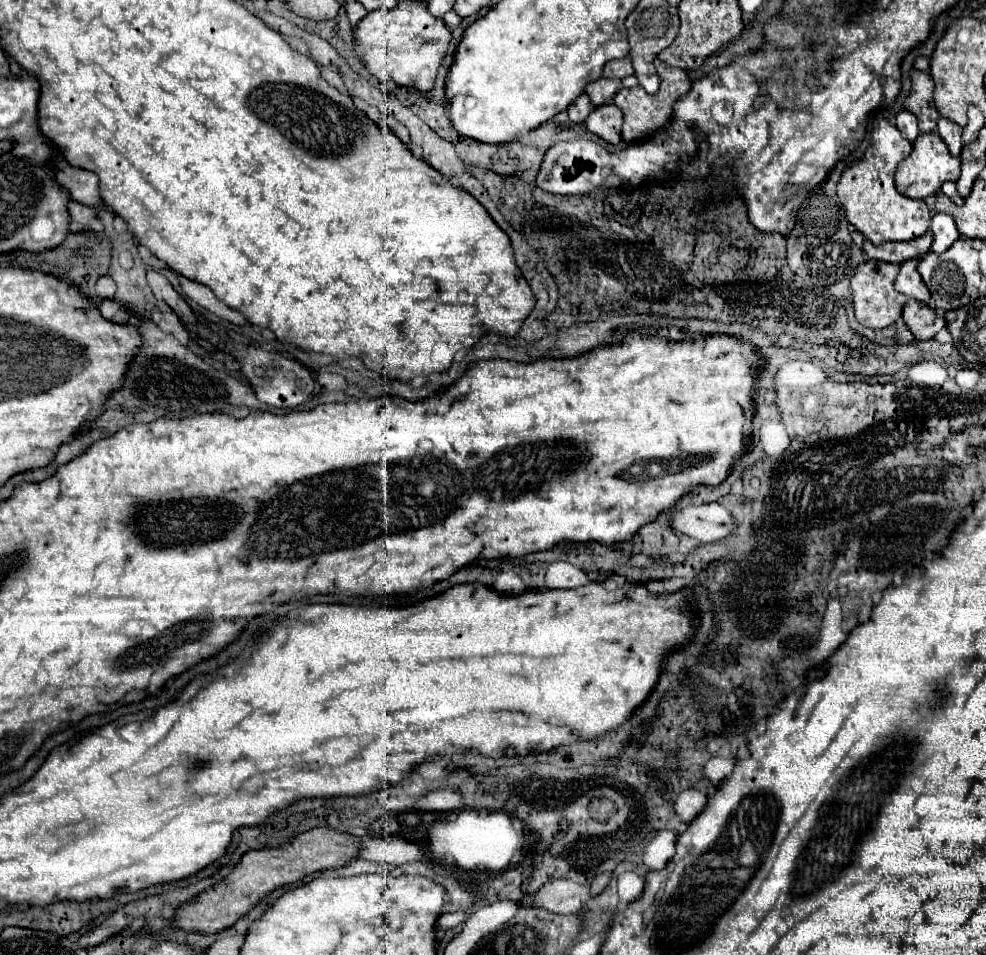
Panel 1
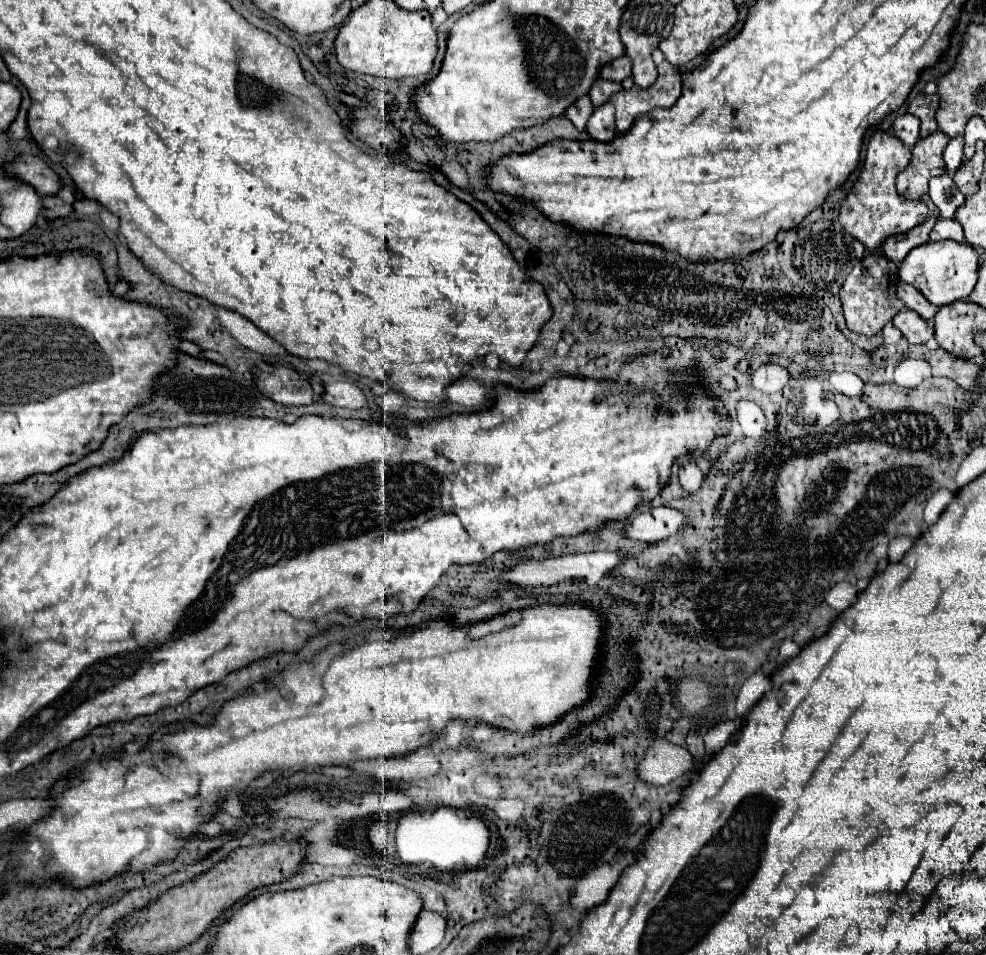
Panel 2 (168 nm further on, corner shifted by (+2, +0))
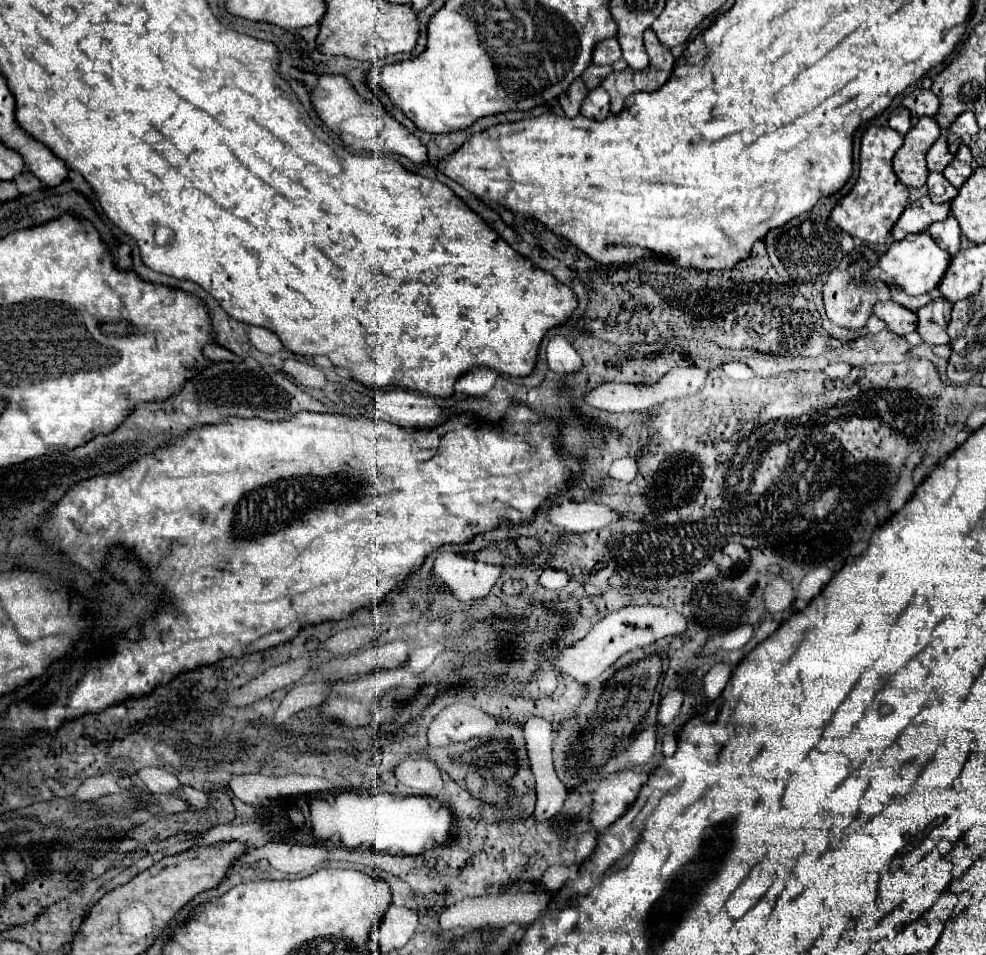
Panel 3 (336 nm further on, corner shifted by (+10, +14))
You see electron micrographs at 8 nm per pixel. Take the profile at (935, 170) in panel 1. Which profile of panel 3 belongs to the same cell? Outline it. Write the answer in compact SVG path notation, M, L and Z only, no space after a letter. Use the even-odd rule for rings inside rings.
M931 116L919 118L919 122L905 134L905 144L893 158L893 170L905 186L921 188L927 182L925 156L933 142L941 136L941 128Z

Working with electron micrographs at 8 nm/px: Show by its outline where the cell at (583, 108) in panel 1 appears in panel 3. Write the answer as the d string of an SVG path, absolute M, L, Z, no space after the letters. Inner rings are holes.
M577 78L561 96L559 96L559 104L563 108L563 112L569 116L569 118L575 118L579 114L579 108L581 108L581 102L587 94L587 88L585 84L581 82L581 78Z

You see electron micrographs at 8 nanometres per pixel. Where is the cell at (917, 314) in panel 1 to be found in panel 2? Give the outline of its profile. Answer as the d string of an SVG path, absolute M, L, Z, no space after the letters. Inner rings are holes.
M903 308L895 318L893 324L903 332L903 336L911 342L911 344L925 344L935 332L931 322L923 320L921 316L917 316L917 312Z

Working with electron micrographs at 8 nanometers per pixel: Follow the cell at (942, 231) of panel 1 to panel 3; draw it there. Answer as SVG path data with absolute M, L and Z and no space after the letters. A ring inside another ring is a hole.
M949 216L945 222L935 222L933 226L929 226L927 230L931 234L931 238L949 254L959 252L959 244L961 244L961 228L959 222Z

